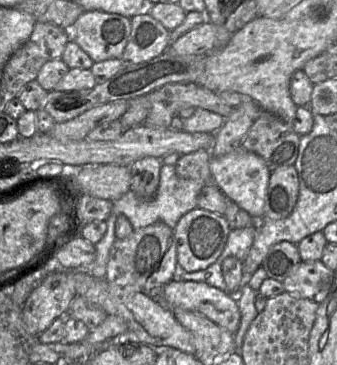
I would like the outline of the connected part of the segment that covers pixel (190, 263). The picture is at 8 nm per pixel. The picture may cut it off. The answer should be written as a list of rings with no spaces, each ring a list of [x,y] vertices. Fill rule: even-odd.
[[[195,208],[184,214],[172,229],[176,243],[177,263],[186,272],[206,269],[224,250],[231,228],[224,215]]]

